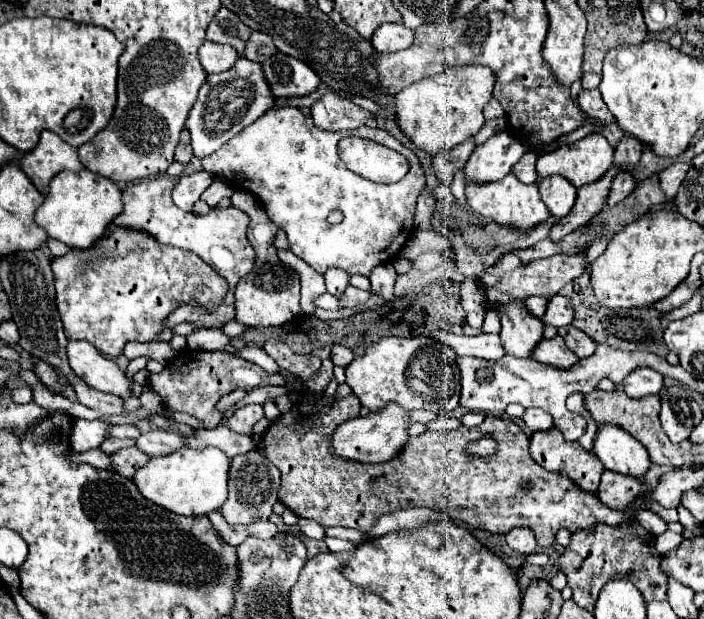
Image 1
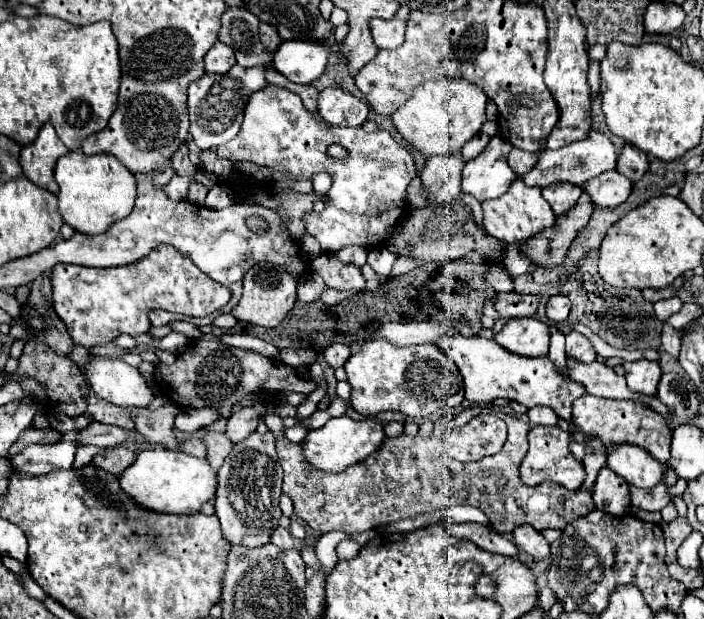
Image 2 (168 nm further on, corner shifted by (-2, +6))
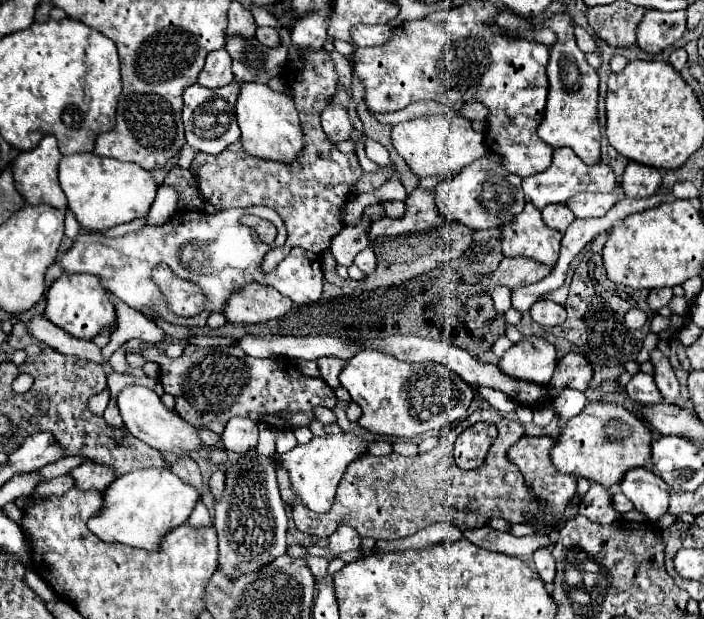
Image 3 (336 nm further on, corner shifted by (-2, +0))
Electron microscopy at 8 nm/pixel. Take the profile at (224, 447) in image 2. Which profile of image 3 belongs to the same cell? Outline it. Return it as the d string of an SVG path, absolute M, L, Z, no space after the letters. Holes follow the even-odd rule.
M215 471L215 473L211 475L211 479L209 479L209 487L211 487L213 497L219 499L221 493L223 493L223 489L225 489L225 473L223 473L223 471Z

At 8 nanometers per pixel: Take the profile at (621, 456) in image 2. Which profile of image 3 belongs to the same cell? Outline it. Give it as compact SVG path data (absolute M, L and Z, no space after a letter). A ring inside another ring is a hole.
M629 469L619 487L633 501L635 509L641 511L651 523L667 513L669 487L653 471Z

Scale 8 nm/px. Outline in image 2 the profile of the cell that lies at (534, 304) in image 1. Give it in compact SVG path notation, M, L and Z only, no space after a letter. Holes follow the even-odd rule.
M499 293L495 301L495 309L505 317L531 317L539 305L539 297L535 295L521 295L521 293Z

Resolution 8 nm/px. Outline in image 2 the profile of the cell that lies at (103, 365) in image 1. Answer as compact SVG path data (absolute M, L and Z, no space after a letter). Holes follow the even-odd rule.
M93 357L85 369L87 381L101 399L119 407L149 407L153 391L135 367L109 357Z

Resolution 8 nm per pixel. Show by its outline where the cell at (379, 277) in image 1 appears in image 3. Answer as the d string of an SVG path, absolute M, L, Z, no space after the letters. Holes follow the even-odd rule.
M367 247L367 249L363 249L361 253L357 253L357 257L355 257L355 265L357 265L361 271L365 271L367 275L371 275L371 273L375 271L375 267L377 267L377 259L375 259L373 249Z

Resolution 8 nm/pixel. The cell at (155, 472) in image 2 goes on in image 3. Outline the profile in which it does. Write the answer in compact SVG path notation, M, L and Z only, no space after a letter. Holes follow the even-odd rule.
M169 467L125 473L117 477L117 481L113 481L113 485L109 485L103 495L103 511L99 517L93 517L87 523L89 529L101 541L115 541L149 551L157 549L157 543L167 531L177 525L183 525L201 499L199 491L193 485L181 481L181 477L177 477Z

